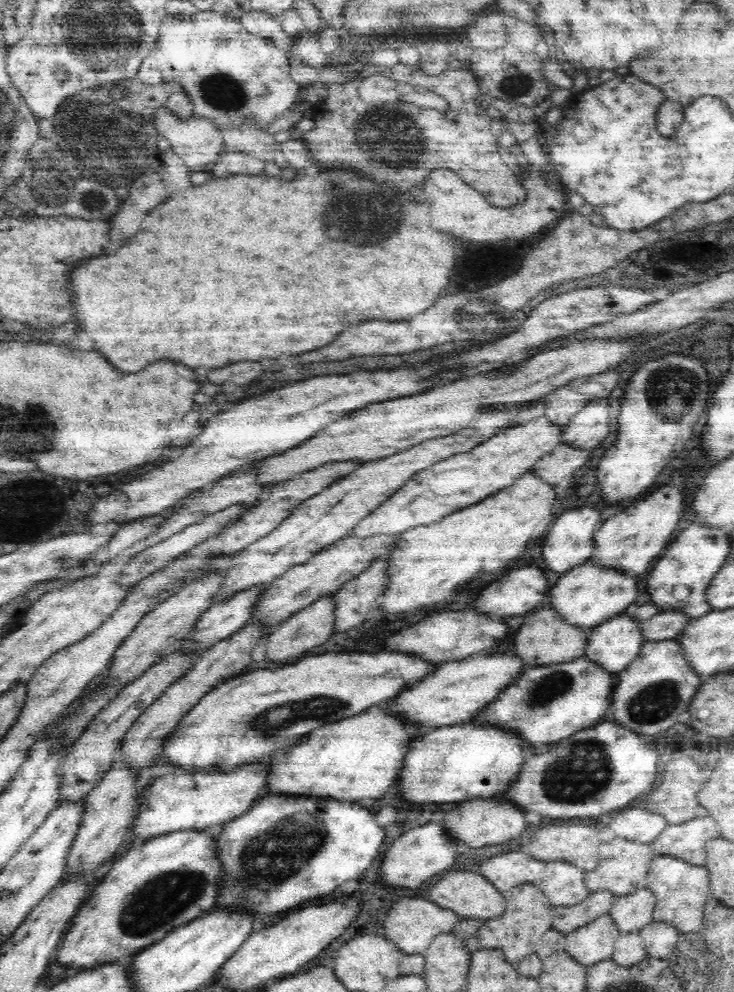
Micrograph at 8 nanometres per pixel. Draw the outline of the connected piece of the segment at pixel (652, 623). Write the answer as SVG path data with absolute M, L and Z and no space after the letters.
M662 611L640 621L640 629L648 641L676 639L690 620L690 616L682 611Z

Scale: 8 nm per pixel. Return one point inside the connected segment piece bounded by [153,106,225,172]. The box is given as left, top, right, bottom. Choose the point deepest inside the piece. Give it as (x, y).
(198, 141)

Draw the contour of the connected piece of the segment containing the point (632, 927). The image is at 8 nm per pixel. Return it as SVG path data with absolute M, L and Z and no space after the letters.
M642 887L633 893L617 896L608 914L622 933L638 932L654 921L654 906L656 896L650 889Z

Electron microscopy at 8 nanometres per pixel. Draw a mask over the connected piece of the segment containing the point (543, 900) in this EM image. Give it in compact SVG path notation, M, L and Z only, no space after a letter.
M533 883L518 885L514 890L508 890L504 898L508 898L506 912L496 918L482 920L477 937L480 938L480 948L500 949L509 963L515 963L536 952L540 937L552 926L551 912L554 905L550 904L538 885Z

